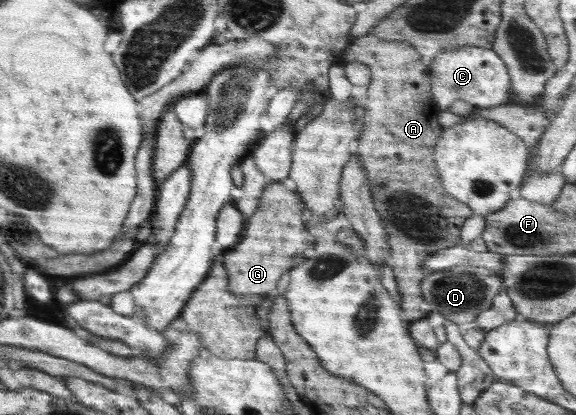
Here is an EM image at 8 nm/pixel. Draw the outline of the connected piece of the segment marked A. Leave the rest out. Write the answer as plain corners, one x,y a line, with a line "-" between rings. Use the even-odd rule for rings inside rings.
366,34
353,39
345,50
342,50
341,62
348,63
358,61
370,67
371,80
368,84
367,97
364,99
362,109
362,134
356,142
353,154
359,159
359,164
366,174
366,179
370,184
371,197
378,212
388,244
392,250
398,250
404,254
406,264
402,264
400,270
393,270
398,284
398,291
401,297
402,320
406,324
418,319
426,318
428,311
426,306
422,308
420,304
425,304
420,296
420,276
425,276
424,268
410,264
410,262
424,262
426,256
438,252
445,248
452,248
461,244
460,231
465,221
473,216
470,208
457,202
448,195
437,176
436,166
432,160
432,146
435,146
442,126
437,122
440,109
433,99
430,90
430,78
428,63
421,61
420,54
410,46
408,42
388,42
382,38
376,38
374,34

